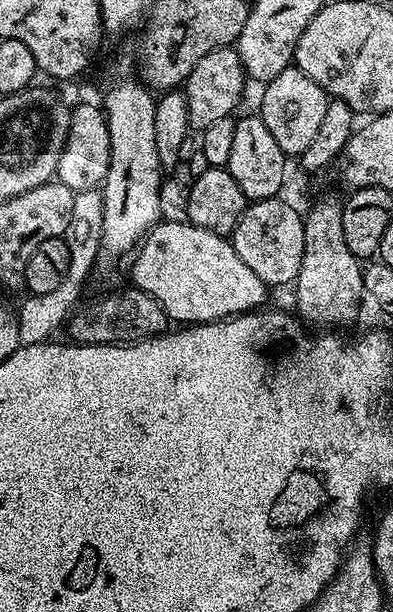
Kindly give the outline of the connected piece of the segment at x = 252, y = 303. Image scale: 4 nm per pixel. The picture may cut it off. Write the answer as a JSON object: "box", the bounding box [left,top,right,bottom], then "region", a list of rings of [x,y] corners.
{"box":[131,220,270,324],"region":[[[187,220],[157,222],[144,235],[132,260],[131,285],[154,296],[176,324],[220,322],[235,314],[248,314],[261,309],[264,297],[270,294],[269,287],[238,260],[238,252],[225,235],[198,228]]]}

